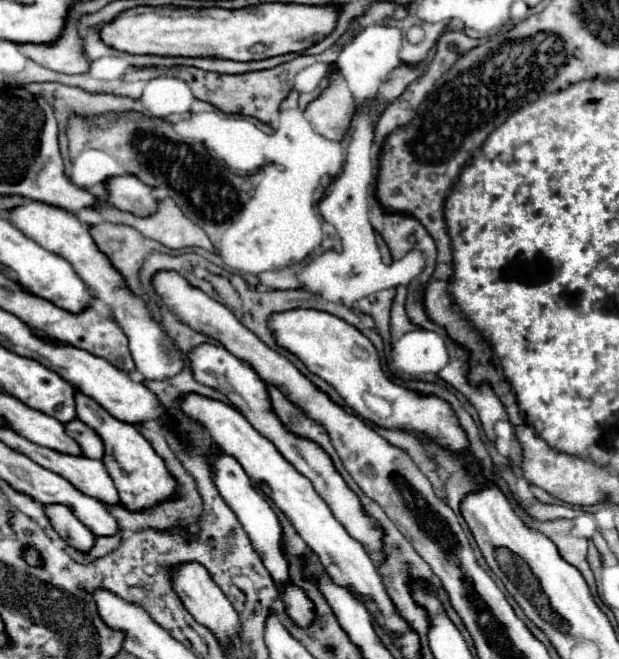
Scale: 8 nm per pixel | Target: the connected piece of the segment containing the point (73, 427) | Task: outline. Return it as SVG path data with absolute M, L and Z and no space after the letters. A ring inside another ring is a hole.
M75 418L69 424L65 424L65 432L81 446L83 456L95 458L95 460L103 458L103 442L101 442L101 438L89 426L85 426L83 422L79 422Z

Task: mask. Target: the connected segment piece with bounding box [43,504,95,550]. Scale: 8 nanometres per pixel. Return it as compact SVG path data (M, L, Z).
M47 504L43 506L51 526L55 528L55 532L65 538L73 548L77 550L89 550L91 542L95 540L93 532L87 530L87 526L83 526L79 522L79 518L75 518L75 514L63 506L63 504Z

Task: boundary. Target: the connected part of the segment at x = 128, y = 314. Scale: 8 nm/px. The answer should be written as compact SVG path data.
M29 198L23 200L19 206L3 212L3 216L27 238L37 242L45 250L65 258L73 266L73 270L81 276L81 280L91 288L94 294L91 306L96 310L103 310L107 317L117 320L117 324L127 334L129 350L135 360L135 366L147 380L165 380L165 378L175 376L183 368L183 362L179 358L175 344L167 338L163 326L159 326L159 322L151 318L145 302L133 296L125 288L121 274L109 264L107 256L97 250L93 238L89 236L87 224L81 224L73 214L69 214L67 210L59 206L51 206L51 204L29 200Z

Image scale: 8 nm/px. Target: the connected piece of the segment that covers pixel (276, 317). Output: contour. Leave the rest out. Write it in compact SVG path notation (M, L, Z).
M295 308L275 312L267 320L275 342L295 354L309 372L331 384L355 414L369 423L383 428L399 428L427 434L437 444L449 450L465 450L467 438L455 422L455 414L445 400L437 396L421 396L403 386L393 384L381 370L381 362L375 346L355 326L345 320L313 308Z

